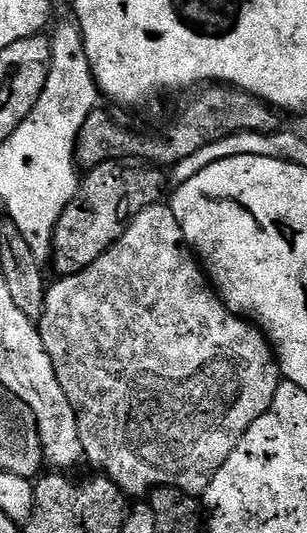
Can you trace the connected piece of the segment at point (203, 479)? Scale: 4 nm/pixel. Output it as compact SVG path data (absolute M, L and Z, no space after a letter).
M158 204L141 210L139 216L135 216L135 220L127 228L127 232L123 232L123 236L119 236L119 240L107 252L103 252L103 256L99 256L99 260L95 260L95 264L91 264L87 268L83 268L83 272L72 274L66 278L58 277L57 283L50 285L45 292L45 310L39 319L39 329L41 331L41 339L43 340L43 348L47 348L47 356L51 356L51 364L55 368L55 376L59 376L59 384L63 388L63 392L67 392L67 400L71 400L71 404L77 413L77 427L79 428L79 440L83 444L83 452L85 453L84 461L90 462L94 466L94 471L100 472L109 481L113 482L118 490L122 490L126 496L133 494L148 495L149 491L154 490L156 486L174 486L179 488L187 496L204 495L207 484L211 484L211 480L215 476L215 472L219 472L219 468L227 460L227 456L231 456L231 452L235 452L235 448L239 444L239 440L243 440L243 436L247 432L247 428L251 428L251 424L255 424L255 420L259 420L259 416L263 416L271 408L271 400L275 400L275 392L281 385L283 379L280 369L277 365L276 357L260 329L252 321L239 318L232 314L225 307L225 303L217 296L216 290L213 289L202 265L197 260L197 255L189 249L189 245L185 242L183 236L183 228L179 228L179 220L175 220L172 209L168 205Z

